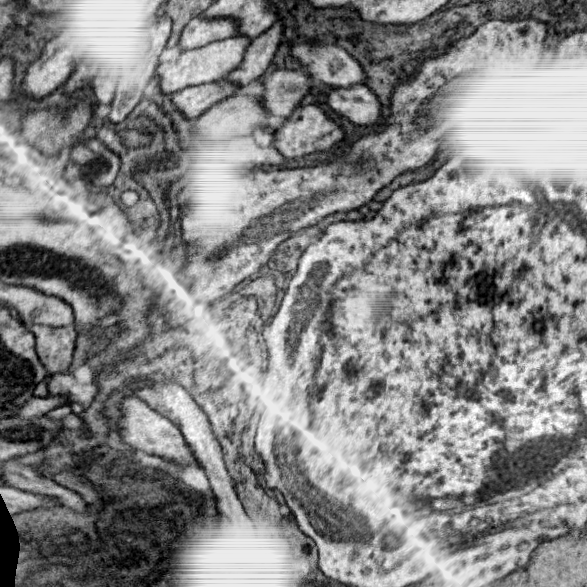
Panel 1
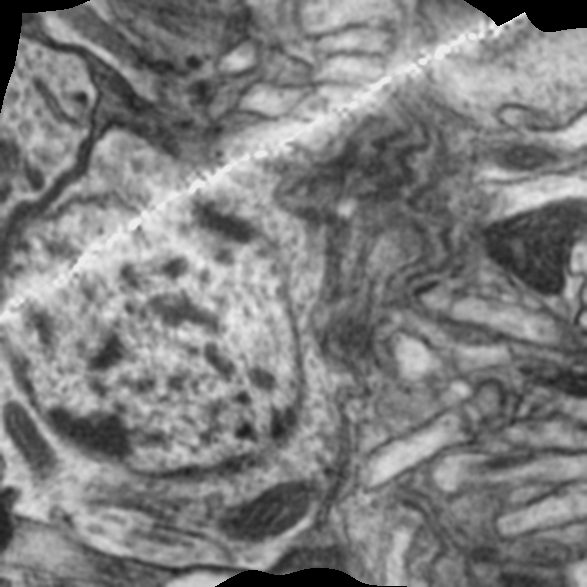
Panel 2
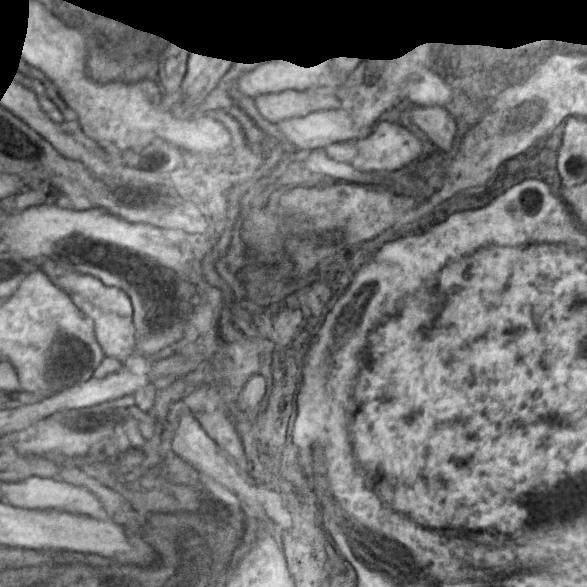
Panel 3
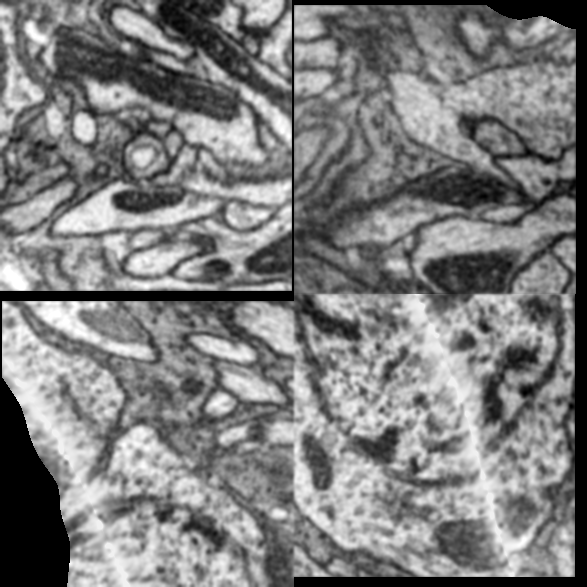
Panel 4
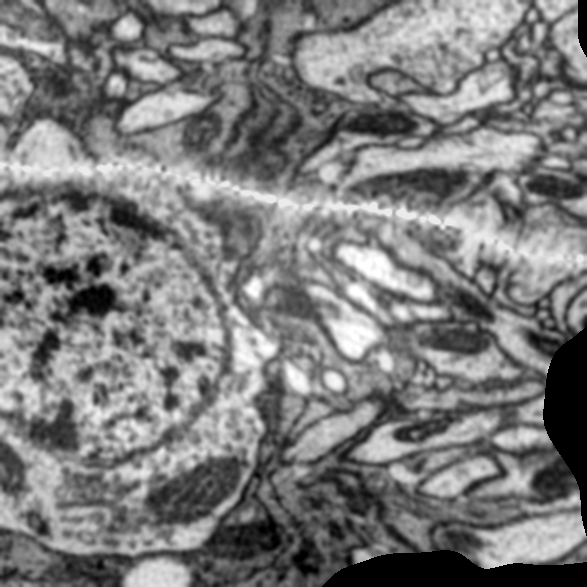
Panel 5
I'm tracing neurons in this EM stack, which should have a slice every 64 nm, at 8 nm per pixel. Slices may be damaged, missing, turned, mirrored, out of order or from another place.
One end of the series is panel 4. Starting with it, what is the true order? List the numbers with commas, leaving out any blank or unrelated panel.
4, 5, 2, 3, 1

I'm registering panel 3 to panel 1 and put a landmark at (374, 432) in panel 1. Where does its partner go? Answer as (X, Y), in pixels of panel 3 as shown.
(412, 458)

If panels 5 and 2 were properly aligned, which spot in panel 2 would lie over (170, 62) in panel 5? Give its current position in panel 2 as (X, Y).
(276, 91)

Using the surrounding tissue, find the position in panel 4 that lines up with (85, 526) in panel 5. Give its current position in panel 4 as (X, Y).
(378, 538)

